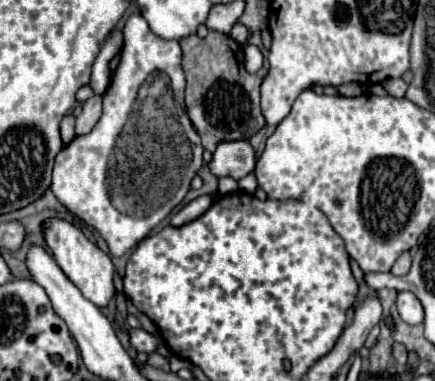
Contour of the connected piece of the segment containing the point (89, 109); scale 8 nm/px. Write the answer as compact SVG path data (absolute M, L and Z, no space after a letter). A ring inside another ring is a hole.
M94 95L84 103L82 113L76 117L76 133L88 133L102 115L102 95Z

